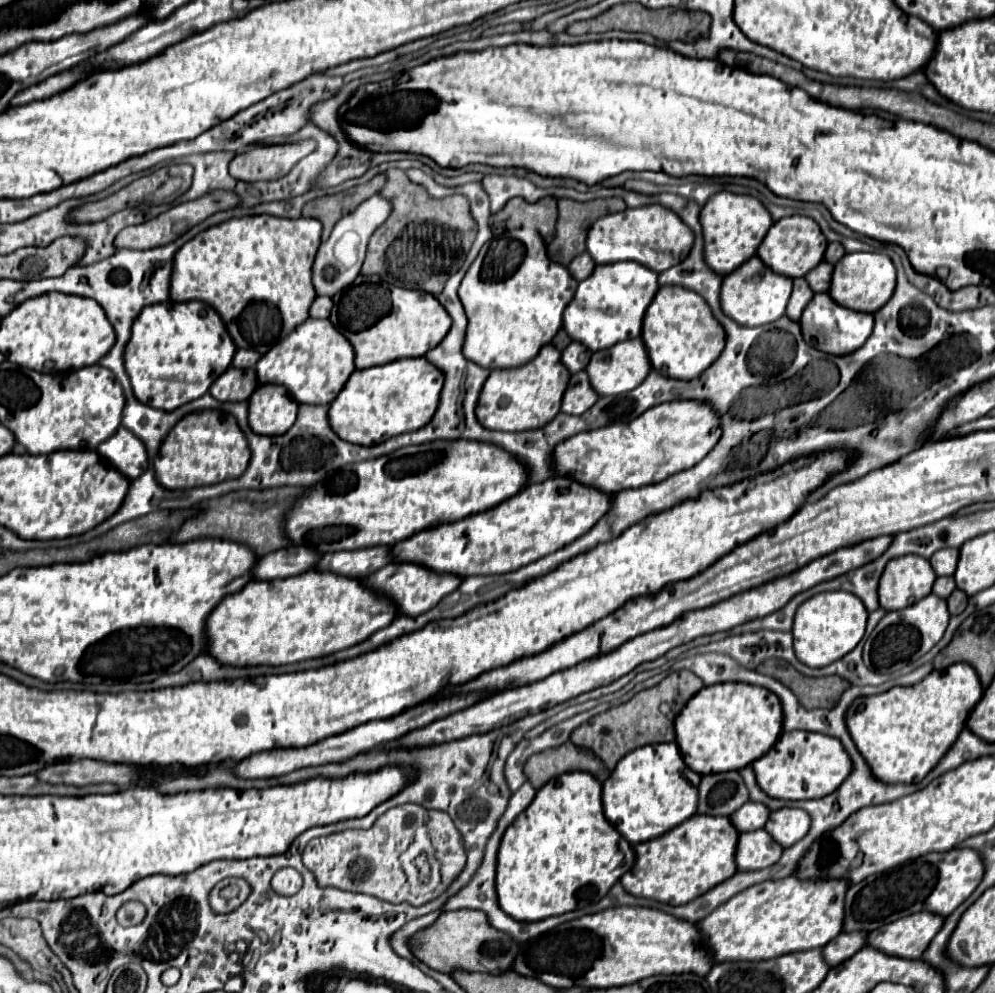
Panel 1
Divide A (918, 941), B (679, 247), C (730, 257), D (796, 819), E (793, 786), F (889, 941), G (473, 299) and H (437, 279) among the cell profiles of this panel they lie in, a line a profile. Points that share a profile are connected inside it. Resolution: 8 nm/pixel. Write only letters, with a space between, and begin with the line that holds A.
A F
B
C
D
E
G
H

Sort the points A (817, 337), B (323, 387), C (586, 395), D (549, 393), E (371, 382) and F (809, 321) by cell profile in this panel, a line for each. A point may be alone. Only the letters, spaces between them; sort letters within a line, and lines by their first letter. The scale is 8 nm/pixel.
A F
B
C
D
E

